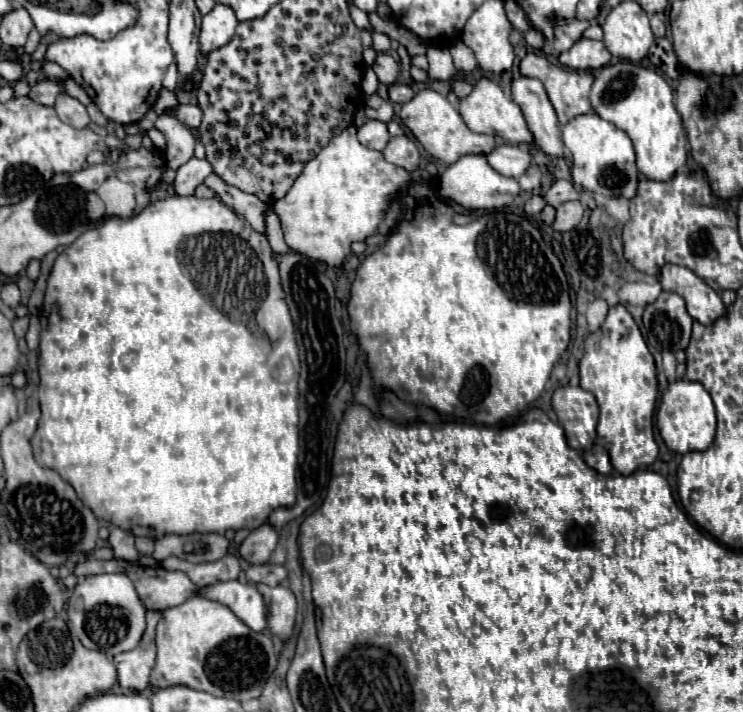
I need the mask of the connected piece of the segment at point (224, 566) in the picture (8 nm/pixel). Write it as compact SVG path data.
M226 554L220 560L202 562L202 564L192 564L182 558L168 558L162 562L162 566L166 570L186 572L188 578L192 578L192 582L196 586L208 586L208 584L216 584L216 582L224 582L224 580L236 580L240 574L240 562L232 554Z

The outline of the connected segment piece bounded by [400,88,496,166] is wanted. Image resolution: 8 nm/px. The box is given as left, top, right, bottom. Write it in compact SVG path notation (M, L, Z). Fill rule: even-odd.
M420 90L410 102L406 102L400 110L400 120L404 126L412 130L412 134L418 138L418 142L424 146L428 154L432 154L436 160L444 162L446 166L458 162L466 154L488 154L496 146L496 138L490 134L476 134L472 132L458 110L438 92L434 90Z

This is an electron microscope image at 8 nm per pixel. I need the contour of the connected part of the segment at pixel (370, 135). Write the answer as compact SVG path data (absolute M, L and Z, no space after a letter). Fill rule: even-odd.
M368 120L364 126L358 128L358 140L366 148L384 150L384 146L390 140L388 126L384 122L380 122L380 120Z

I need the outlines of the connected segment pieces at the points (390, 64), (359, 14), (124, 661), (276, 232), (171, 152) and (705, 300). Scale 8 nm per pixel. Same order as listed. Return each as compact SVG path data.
M382 52L376 56L372 68L374 68L378 80L380 80L382 84L386 84L386 86L394 84L396 78L398 78L398 74L400 74L400 66L398 66L398 62L396 62L390 54L382 54Z
M348 4L348 8L350 8L350 16L352 16L354 24L356 24L360 30L366 28L366 30L372 32L372 26L370 26L370 22L368 22L368 14L366 14L364 10L360 10L360 8L356 8L354 4Z
M150 610L146 616L148 626L146 626L146 632L144 632L140 644L130 652L122 652L122 654L114 656L114 664L118 668L118 682L126 690L142 692L148 686L150 672L154 666L154 658L156 658L154 630L156 630L160 616L162 616L162 612Z
M270 208L270 212L268 212L268 242L270 242L272 250L278 252L278 254L290 252L290 248L288 248L286 242L284 242L284 234L282 234L280 222L278 222L276 214L272 214L272 208Z
M162 115L157 118L154 127L164 134L168 142L168 152L166 152L168 168L178 170L194 156L194 138L182 122L168 115Z
M664 264L660 270L660 284L662 290L680 294L686 300L688 314L698 322L714 322L726 310L720 296L710 286L704 286L704 282L696 278L696 274L684 270L684 266Z

